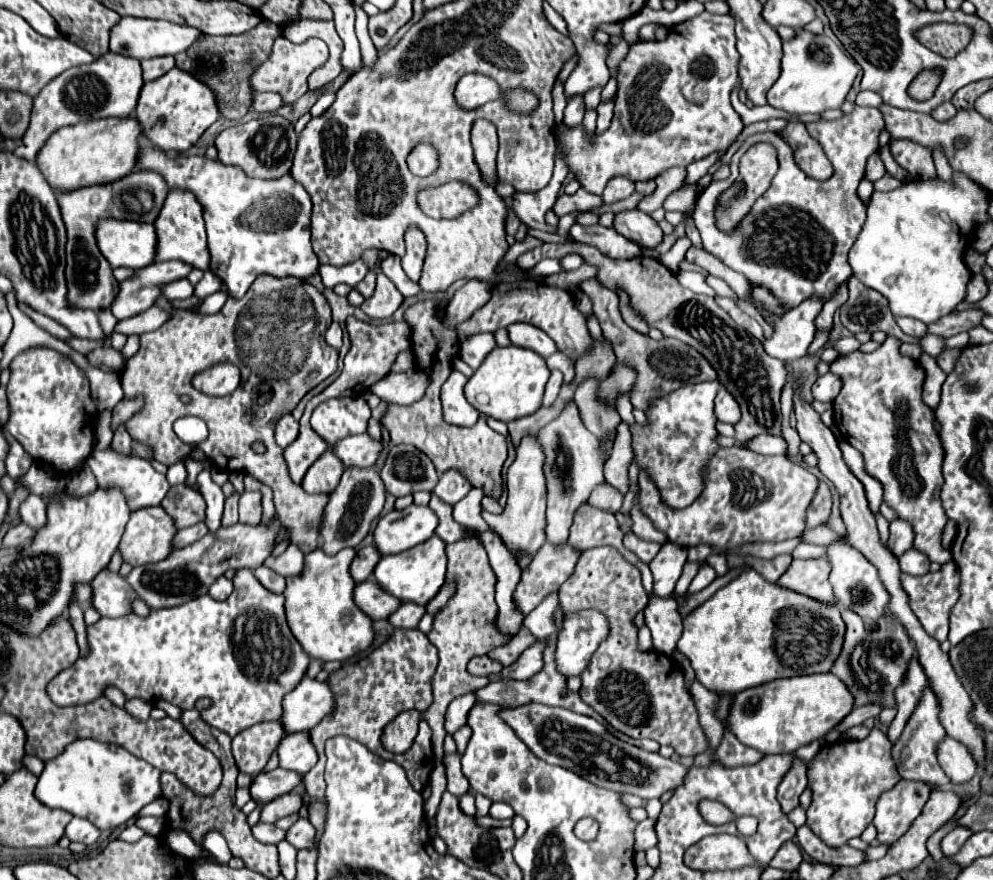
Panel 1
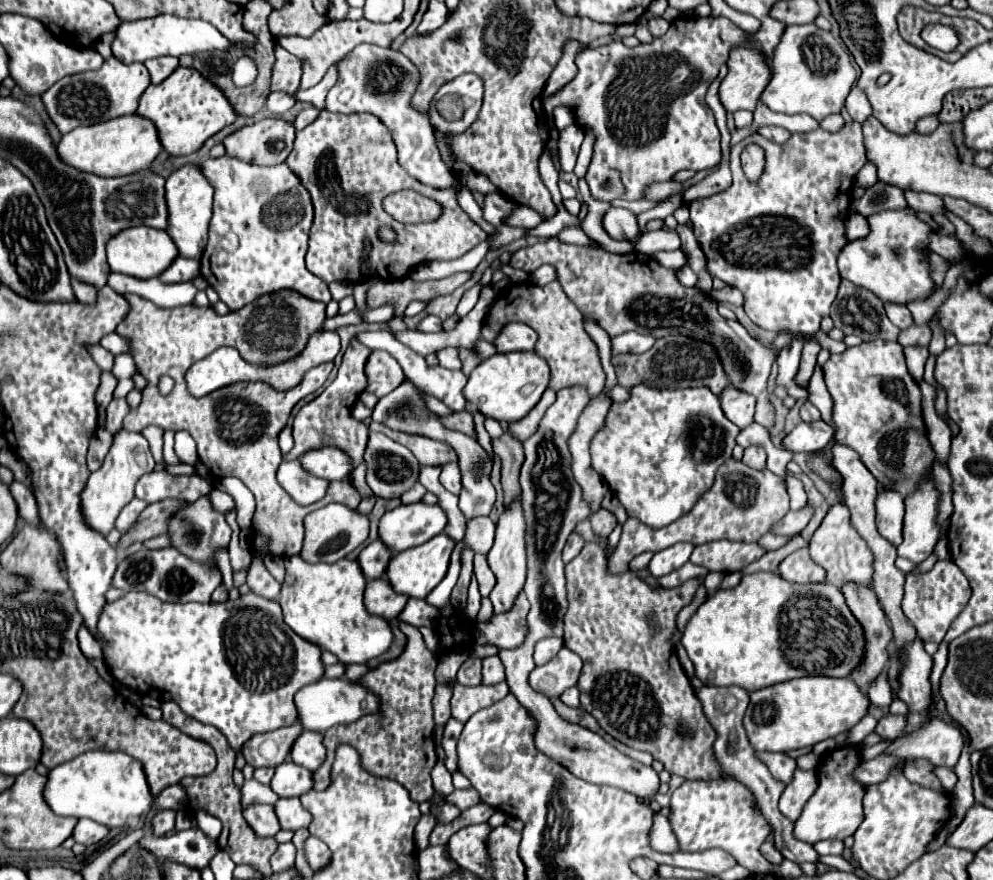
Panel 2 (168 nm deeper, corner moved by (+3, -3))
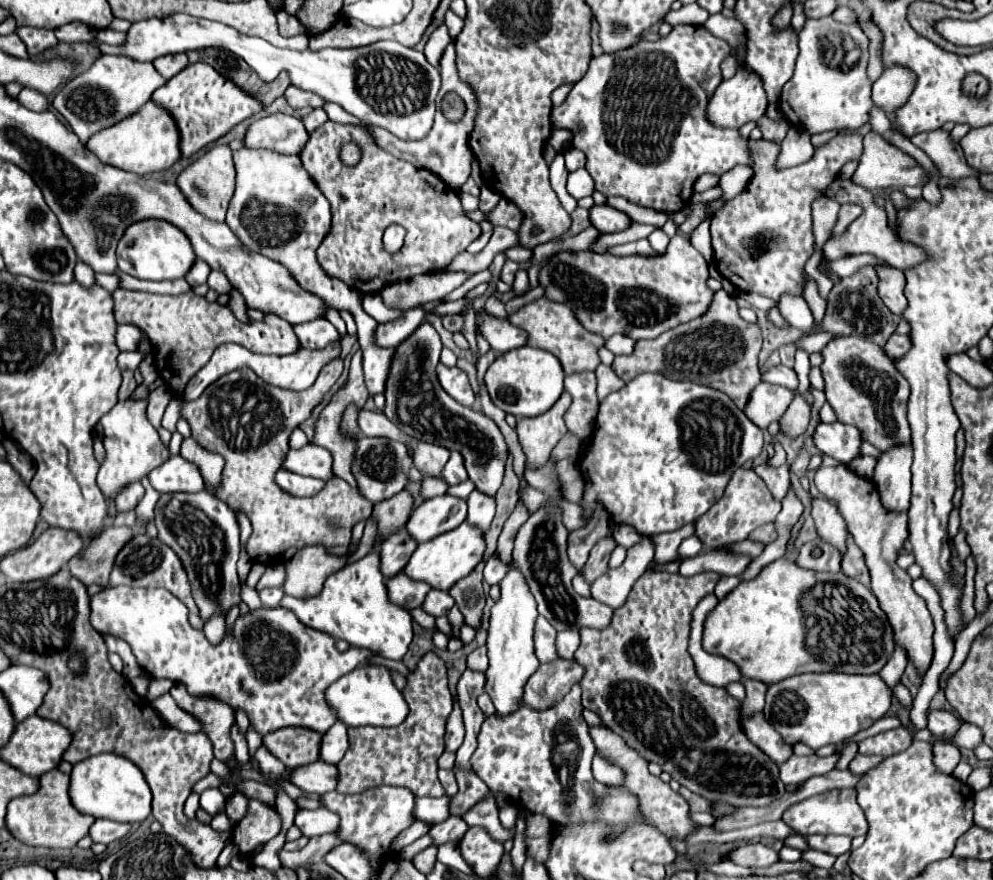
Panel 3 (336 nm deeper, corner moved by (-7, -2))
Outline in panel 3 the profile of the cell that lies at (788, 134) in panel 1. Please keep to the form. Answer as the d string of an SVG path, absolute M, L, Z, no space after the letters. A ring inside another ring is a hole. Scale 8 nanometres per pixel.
M761 117L757 121L757 127L763 133L763 139L773 141L773 143L781 143L789 131L789 123L787 121L777 121L777 119L769 119L769 117Z

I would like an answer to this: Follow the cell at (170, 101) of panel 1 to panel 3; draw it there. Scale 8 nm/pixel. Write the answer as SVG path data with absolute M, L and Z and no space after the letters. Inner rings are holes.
M191 63L181 73L171 77L163 87L153 93L153 101L165 107L177 121L181 133L181 153L183 157L195 155L199 149L219 139L227 131L231 131L243 119L263 111L263 103L235 87L233 81L221 77L207 63Z

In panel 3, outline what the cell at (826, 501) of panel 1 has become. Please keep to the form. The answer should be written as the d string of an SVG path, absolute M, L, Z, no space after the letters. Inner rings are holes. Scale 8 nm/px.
M767 523L767 525L759 527L759 529L755 529L755 533L751 533L749 539L751 539L751 541L759 541L759 543L763 543L763 545L775 541L775 539L777 539L777 533L775 533L773 523Z

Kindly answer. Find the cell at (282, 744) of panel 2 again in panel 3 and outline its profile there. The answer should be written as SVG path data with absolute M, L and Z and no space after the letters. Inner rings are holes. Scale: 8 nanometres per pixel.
M291 727L291 729L279 729L271 731L263 737L263 745L271 749L271 753L283 761L287 769L303 767L319 759L319 741L321 733L315 733L313 729L303 727Z

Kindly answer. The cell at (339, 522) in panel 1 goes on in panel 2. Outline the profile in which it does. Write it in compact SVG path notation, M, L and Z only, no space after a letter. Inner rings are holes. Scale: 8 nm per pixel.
M327 504L305 518L305 544L301 550L301 556L315 564L315 562L327 562L333 564L341 558L345 558L349 552L353 552L357 546L361 546L369 536L369 518L345 504Z

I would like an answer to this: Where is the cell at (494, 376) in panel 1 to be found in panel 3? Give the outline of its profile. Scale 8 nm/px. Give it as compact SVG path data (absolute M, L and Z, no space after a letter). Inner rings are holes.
M529 345L499 355L485 373L485 385L491 401L515 417L535 417L549 411L563 393L563 369L561 363L543 349Z

